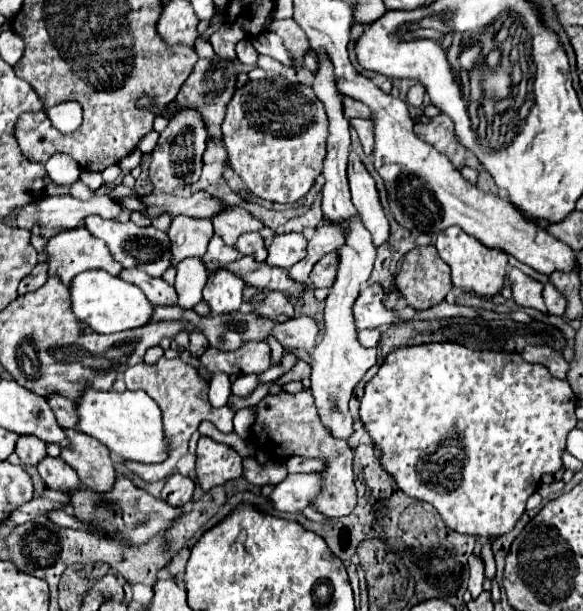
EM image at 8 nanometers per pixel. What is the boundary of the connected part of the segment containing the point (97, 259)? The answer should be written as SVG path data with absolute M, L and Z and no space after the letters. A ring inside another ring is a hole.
M84 227L62 231L50 239L50 243L48 243L48 275L56 275L62 279L64 285L70 285L74 275L88 271L88 269L104 269L112 275L120 275L120 271L124 267L114 261L112 253L108 253L108 247L104 245L104 241L100 241L98 237L92 237L92 233L88 233L88 229L84 229Z

